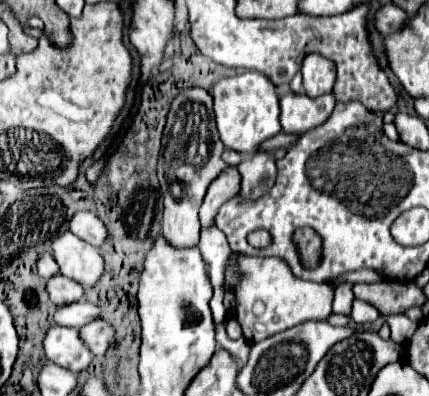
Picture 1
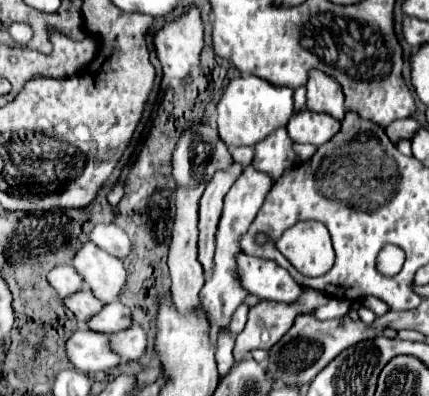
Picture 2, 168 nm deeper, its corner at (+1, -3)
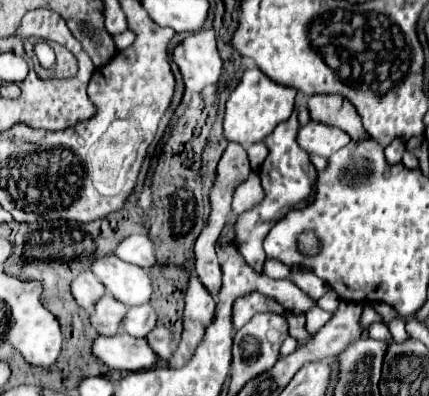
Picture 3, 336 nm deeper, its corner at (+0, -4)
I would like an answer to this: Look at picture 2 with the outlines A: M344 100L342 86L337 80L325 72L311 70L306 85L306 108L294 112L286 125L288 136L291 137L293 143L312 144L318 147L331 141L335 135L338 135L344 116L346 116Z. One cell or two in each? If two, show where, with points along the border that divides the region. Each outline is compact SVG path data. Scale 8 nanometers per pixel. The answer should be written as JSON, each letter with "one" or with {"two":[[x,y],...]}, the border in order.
{"A":{"two":[[306,107],[312,111],[327,113],[341,121]]}}

